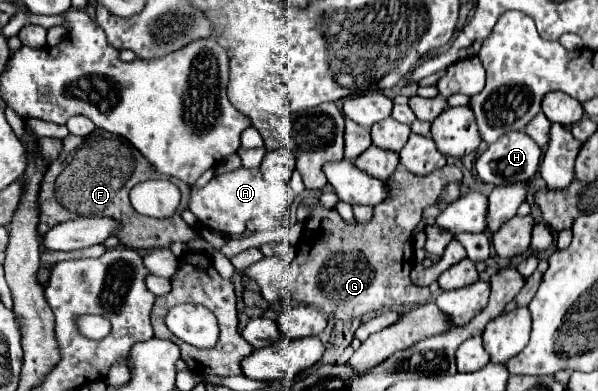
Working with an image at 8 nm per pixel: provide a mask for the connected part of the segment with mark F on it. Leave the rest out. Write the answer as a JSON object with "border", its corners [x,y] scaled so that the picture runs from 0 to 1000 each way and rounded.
{"border":[[[161,332],[154,338],[154,348],[144,353],[117,343],[104,358],[104,384],[97,404],[80,425],[80,440],[67,476],[64,593],[74,598],[87,578],[130,552],[181,552],[197,568],[197,619],[211,634],[271,634],[284,629],[288,619],[318,619],[321,609],[328,609],[328,593],[301,558],[301,547],[314,532],[311,506],[301,512],[301,527],[284,558],[271,563],[237,552],[221,532],[214,491],[231,465],[251,455],[274,455],[294,465],[294,455],[281,455],[261,440],[234,389],[224,389],[224,379],[211,358],[184,338]]]}

